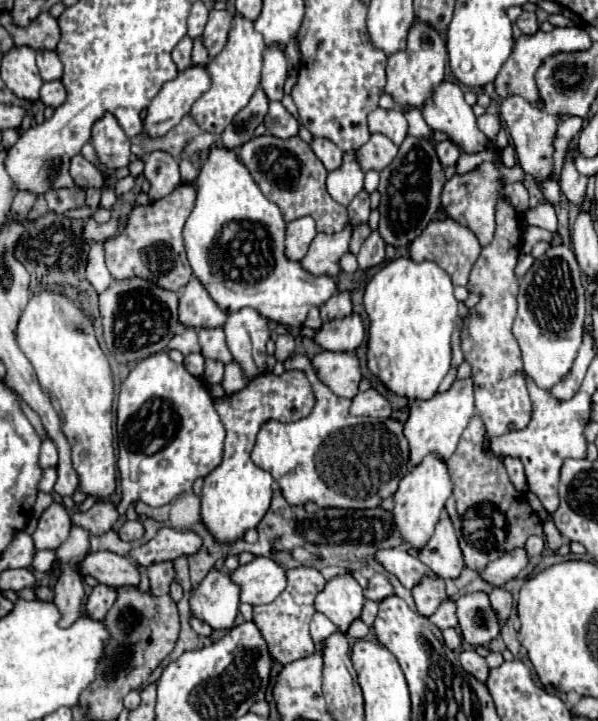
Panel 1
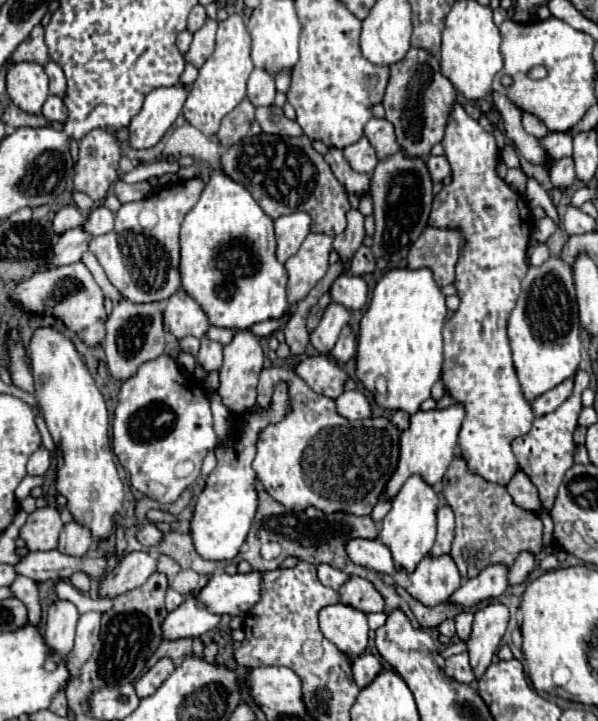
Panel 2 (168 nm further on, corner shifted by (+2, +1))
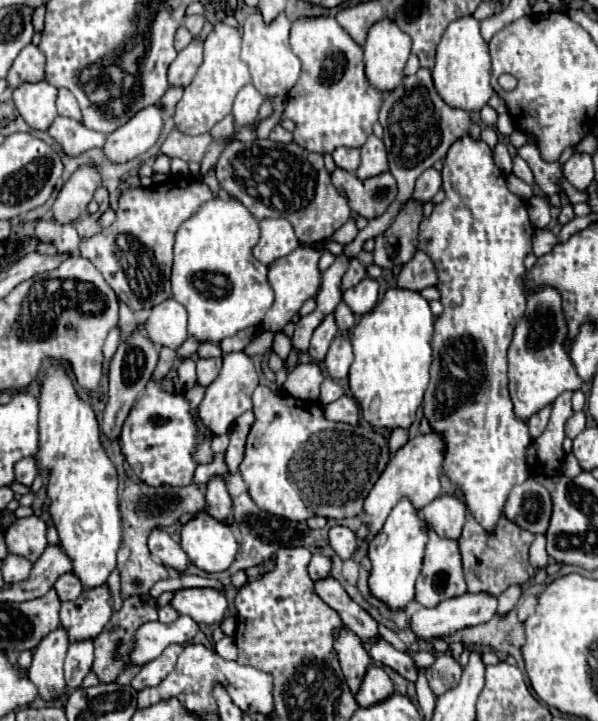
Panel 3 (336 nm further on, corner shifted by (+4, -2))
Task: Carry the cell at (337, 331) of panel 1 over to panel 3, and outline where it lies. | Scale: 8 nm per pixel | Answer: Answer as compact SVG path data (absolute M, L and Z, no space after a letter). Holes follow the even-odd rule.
M338 334L338 336L332 340L330 350L328 350L326 358L324 358L324 364L326 364L328 374L330 374L334 380L346 378L352 360L354 360L354 354L352 354L350 338L348 338L346 334Z

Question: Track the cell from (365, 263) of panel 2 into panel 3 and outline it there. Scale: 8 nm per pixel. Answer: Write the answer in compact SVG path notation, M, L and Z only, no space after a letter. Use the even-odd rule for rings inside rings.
M352 260L344 278L342 278L342 292L346 292L348 288L354 288L364 276L366 276L366 268L358 260Z

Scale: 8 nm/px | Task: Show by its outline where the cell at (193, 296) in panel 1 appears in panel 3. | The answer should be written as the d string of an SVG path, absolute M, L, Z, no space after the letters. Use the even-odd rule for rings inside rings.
M168 298L152 308L144 326L144 334L154 344L176 350L188 338L186 320L188 312L184 310L184 306L174 298Z

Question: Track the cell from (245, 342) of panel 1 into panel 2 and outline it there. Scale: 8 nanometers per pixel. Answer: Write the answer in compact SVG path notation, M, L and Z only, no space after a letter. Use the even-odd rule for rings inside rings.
M250 329L236 331L232 341L224 345L224 365L220 369L222 381L218 387L218 393L230 413L242 413L256 403L256 383L258 383L262 365L264 365L264 351L262 351L260 339Z

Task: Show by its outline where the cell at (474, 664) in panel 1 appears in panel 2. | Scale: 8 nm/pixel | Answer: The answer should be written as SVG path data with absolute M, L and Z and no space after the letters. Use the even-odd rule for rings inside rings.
M468 653L452 655L446 659L446 675L458 679L460 683L476 683L476 675L470 667L470 657Z

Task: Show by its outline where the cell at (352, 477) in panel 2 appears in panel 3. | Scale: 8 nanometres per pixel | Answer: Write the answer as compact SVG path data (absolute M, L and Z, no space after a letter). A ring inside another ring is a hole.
M258 386L252 394L254 424L248 434L246 454L240 464L240 474L248 484L248 494L260 510L282 516L294 522L306 522L312 516L348 518L364 512L362 504L378 476L384 472L390 452L382 434L372 428L330 422L324 418L318 402L300 402L288 394L276 394L268 386Z

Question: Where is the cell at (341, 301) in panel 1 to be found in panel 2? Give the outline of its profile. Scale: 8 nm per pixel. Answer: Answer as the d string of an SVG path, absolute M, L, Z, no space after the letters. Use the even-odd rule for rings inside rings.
M330 303L318 323L318 327L310 333L310 343L322 355L328 355L342 331L342 327L350 321L350 311L340 303Z

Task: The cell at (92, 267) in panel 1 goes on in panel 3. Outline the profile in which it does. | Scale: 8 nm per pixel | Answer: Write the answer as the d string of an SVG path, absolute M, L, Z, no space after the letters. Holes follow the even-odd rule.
M118 328L110 332L106 344L104 344L104 372L108 374L108 366L110 366L110 360L112 360L112 354L116 352L118 348Z

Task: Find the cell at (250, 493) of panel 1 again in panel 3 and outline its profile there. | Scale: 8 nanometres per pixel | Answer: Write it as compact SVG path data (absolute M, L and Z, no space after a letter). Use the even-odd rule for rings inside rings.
M206 510L182 526L180 546L188 560L208 574L228 570L236 558L236 538L232 528L216 522Z

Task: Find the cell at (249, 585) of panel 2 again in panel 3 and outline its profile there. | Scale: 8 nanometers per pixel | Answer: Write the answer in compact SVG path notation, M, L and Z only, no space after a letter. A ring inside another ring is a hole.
M182 588L174 590L170 606L184 616L190 616L194 622L202 624L220 624L226 614L226 598L220 590L212 588Z

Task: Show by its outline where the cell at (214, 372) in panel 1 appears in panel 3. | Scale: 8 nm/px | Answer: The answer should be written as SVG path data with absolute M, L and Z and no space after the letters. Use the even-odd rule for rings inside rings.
M196 384L194 388L190 388L190 390L186 390L186 392L184 392L184 396L186 396L186 400L188 400L188 404L190 404L192 408L198 408L198 404L200 404L200 400L204 398L204 388Z

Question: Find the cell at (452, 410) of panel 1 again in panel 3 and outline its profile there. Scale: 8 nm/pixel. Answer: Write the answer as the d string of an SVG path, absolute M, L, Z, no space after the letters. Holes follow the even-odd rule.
M430 432L426 436L416 436L414 440L406 442L388 462L384 474L380 474L376 486L370 490L368 498L364 500L364 510L368 516L368 536L366 542L370 542L380 528L384 526L390 510L402 500L408 498L412 502L412 506L420 512L426 504L430 504L438 494L440 494L440 468L442 468L442 460L444 460L444 440L440 438L440 434Z

